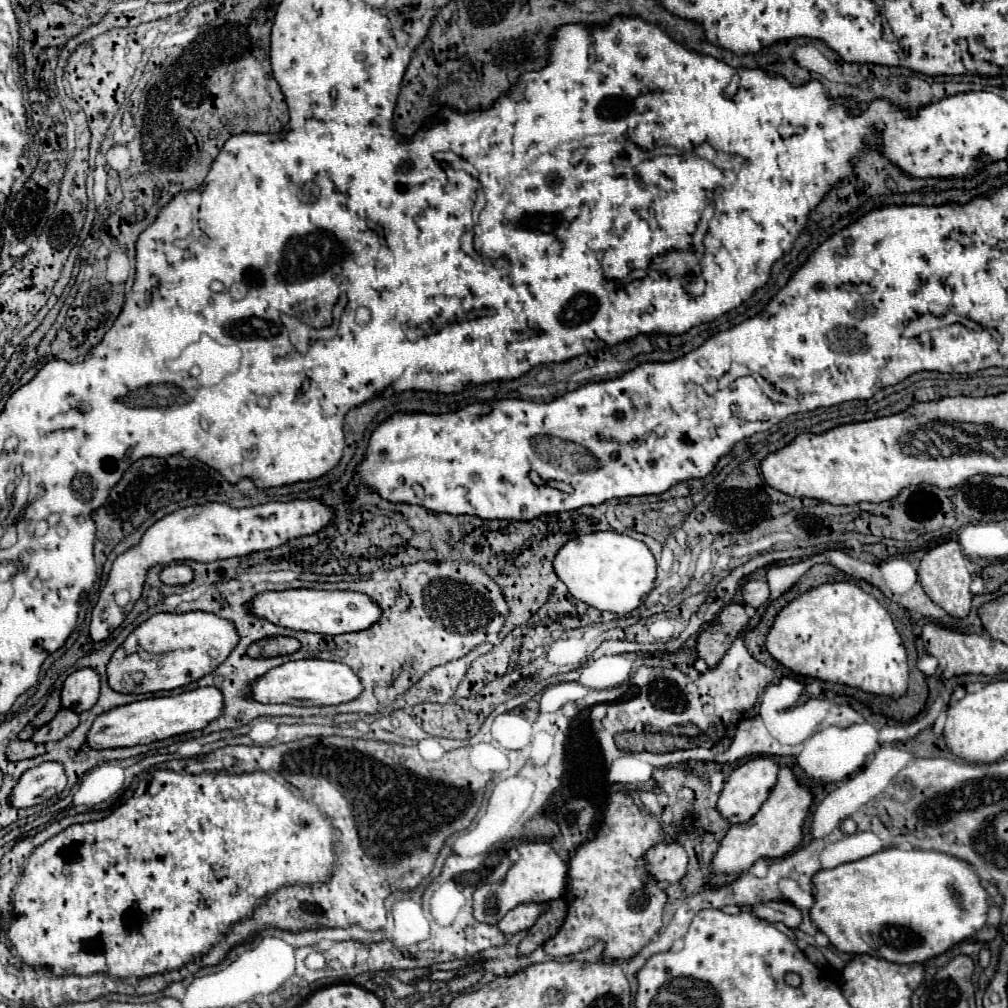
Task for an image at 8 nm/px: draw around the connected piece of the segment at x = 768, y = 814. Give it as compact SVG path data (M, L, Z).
M782 767L778 773L778 783L772 789L770 797L764 801L764 805L760 807L760 811L748 823L732 825L728 835L722 839L720 849L712 859L712 875L708 877L708 881L714 887L720 887L720 885L736 879L740 873L748 871L756 859L784 857L786 853L796 849L802 841L802 835L804 835L802 829L804 829L804 821L810 813L812 801L814 801L812 789L804 787L800 783L800 779L792 771L792 767Z

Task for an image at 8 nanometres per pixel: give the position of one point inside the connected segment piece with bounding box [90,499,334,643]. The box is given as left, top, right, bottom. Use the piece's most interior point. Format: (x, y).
(205, 533)

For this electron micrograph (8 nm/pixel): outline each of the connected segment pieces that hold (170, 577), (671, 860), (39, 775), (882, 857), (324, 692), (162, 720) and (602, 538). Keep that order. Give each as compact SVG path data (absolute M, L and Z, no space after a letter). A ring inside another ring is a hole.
M168 565L160 571L160 581L166 585L186 585L192 581L192 569L188 565Z
M674 841L652 847L644 859L648 871L664 883L678 883L688 871L688 853Z
M42 763L38 767L28 769L12 789L10 801L16 809L28 809L40 805L56 795L60 795L66 787L66 775L60 763Z
M890 847L884 849L876 855L852 861L852 863L842 863L840 867L834 869L826 869L826 871L818 871L812 877L812 885L814 885L814 907L810 909L810 919L812 923L830 939L830 943L844 953L868 953L872 957L880 957L892 963L924 963L944 951L948 951L952 945L972 937L978 929L982 929L982 925L986 923L986 911L988 911L988 893L986 889L980 885L980 879L974 871L970 871L966 867L964 861L948 855L948 853L940 853L940 851L922 851L922 849L900 849L900 847Z
M302 659L302 661L288 661L270 671L266 671L256 683L252 683L252 699L258 703L292 703L292 705L338 705L356 699L362 693L360 679L354 671L336 661L322 661L322 659Z
M202 687L194 691L184 691L176 697L152 697L114 707L94 719L86 739L88 747L92 749L134 747L140 743L152 743L180 733L204 729L220 713L222 713L222 693L216 687Z
M596 531L570 539L554 557L554 571L566 583L572 597L584 601L598 611L612 611L618 615L636 609L652 591L656 579L656 561L650 549L624 533Z

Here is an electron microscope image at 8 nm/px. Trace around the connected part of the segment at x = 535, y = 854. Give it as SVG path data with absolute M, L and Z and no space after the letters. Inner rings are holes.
M522 843L522 847L518 847L520 859L508 869L504 881L500 883L486 883L476 887L474 891L474 917L480 923L488 923L488 925L496 925L508 911L512 911L512 907L518 907L520 903L544 903L544 901L552 901L558 899L566 887L566 863L552 851L552 847L548 843ZM488 893L496 893L498 895L498 913L488 917L484 915L484 897Z

